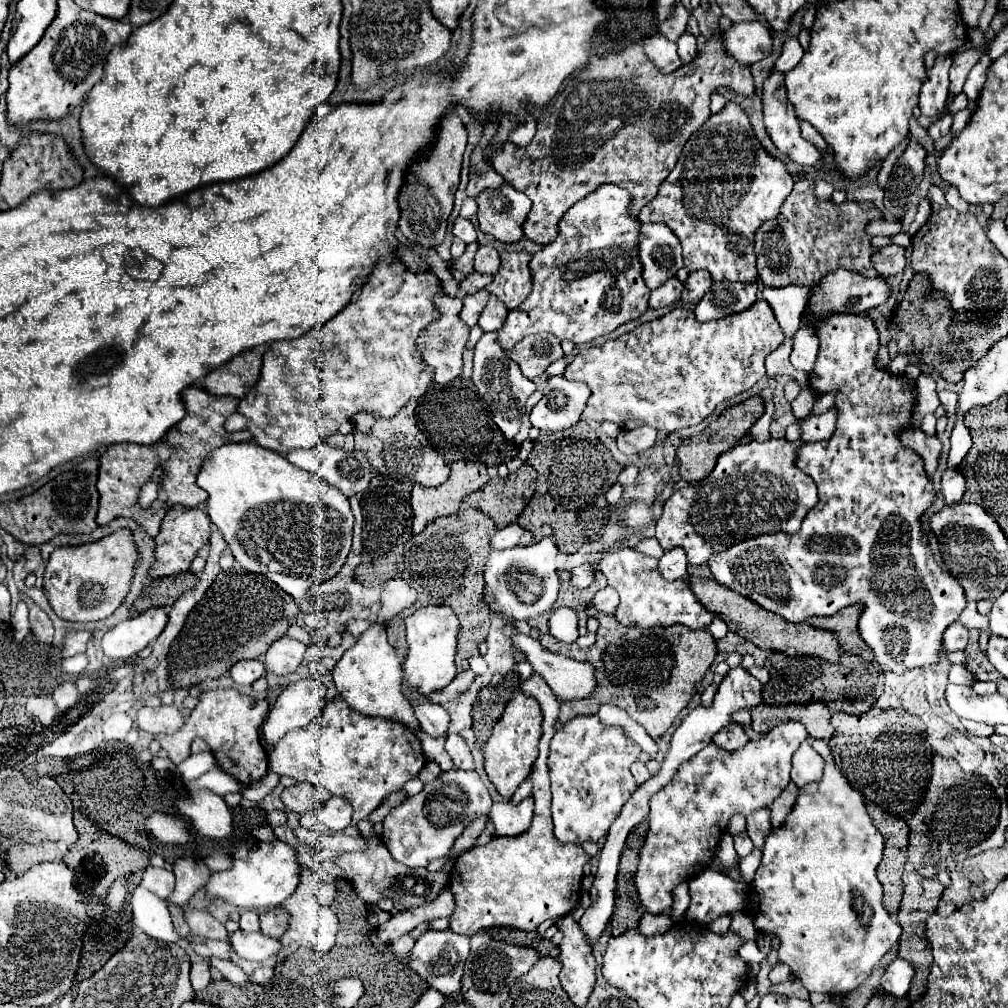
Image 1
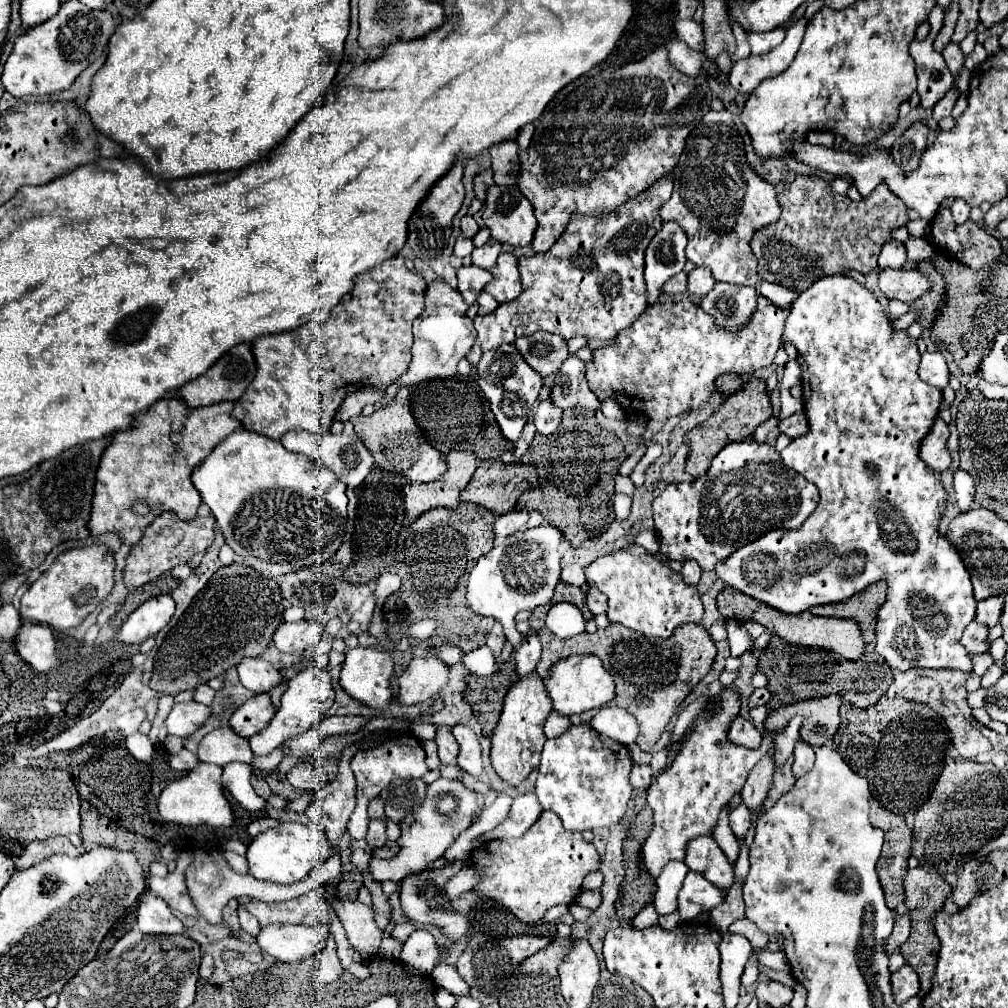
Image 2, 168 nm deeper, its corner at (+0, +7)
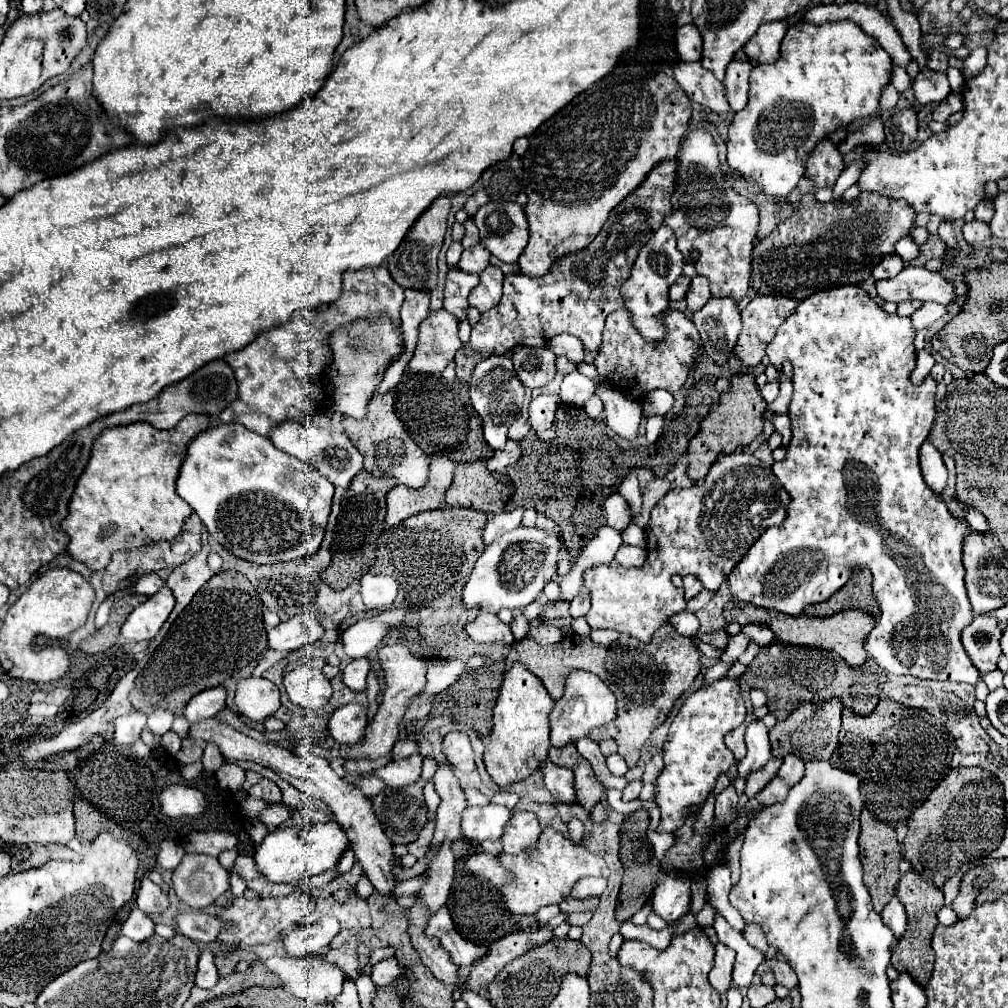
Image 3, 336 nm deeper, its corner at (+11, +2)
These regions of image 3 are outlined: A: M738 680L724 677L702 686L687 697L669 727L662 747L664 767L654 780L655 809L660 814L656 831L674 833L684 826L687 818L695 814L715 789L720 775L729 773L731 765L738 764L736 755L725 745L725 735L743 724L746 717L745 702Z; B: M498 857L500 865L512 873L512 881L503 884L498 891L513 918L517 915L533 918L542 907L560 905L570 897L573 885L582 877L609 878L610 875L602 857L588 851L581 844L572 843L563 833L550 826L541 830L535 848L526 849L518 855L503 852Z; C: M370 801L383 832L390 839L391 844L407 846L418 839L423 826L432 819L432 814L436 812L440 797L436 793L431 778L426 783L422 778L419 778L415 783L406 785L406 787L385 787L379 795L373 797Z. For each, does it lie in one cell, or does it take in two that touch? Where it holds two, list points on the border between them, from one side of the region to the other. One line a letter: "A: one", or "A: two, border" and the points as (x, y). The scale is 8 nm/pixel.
A: one
B: one
C: two, border (425, 783), (421, 789), (427, 810), (431, 814)

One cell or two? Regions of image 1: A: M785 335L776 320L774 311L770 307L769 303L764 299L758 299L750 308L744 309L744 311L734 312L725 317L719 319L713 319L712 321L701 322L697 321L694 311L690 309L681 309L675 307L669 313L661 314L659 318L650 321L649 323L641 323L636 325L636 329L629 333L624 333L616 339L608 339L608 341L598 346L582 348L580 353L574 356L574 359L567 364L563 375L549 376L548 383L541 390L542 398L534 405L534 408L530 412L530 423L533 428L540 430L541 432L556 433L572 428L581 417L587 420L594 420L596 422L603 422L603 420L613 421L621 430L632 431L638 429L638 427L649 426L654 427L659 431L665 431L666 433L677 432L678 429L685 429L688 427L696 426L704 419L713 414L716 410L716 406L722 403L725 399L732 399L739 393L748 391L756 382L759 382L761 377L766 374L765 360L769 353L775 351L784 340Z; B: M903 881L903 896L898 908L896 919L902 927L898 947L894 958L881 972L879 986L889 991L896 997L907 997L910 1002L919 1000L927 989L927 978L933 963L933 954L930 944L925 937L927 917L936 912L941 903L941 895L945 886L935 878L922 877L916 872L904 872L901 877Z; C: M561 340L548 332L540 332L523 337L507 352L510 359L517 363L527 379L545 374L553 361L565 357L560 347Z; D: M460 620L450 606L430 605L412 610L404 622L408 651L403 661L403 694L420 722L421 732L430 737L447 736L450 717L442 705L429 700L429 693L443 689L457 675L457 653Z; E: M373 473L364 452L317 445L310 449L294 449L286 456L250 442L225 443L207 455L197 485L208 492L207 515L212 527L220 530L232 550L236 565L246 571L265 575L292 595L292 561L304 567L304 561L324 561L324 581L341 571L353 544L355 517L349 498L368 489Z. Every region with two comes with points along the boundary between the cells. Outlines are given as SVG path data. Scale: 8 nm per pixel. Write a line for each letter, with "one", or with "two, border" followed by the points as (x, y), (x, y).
A: two, border (562, 375), (569, 380), (582, 381), (589, 390), (590, 394), (586, 399), (582, 416)
B: two, border (897, 957), (899, 956), (907, 960), (914, 970), (907, 996)
C: one
D: two, border (404, 685), (416, 687), (428, 696)
E: two, border (285, 458), (296, 466), (323, 478), (348, 498)

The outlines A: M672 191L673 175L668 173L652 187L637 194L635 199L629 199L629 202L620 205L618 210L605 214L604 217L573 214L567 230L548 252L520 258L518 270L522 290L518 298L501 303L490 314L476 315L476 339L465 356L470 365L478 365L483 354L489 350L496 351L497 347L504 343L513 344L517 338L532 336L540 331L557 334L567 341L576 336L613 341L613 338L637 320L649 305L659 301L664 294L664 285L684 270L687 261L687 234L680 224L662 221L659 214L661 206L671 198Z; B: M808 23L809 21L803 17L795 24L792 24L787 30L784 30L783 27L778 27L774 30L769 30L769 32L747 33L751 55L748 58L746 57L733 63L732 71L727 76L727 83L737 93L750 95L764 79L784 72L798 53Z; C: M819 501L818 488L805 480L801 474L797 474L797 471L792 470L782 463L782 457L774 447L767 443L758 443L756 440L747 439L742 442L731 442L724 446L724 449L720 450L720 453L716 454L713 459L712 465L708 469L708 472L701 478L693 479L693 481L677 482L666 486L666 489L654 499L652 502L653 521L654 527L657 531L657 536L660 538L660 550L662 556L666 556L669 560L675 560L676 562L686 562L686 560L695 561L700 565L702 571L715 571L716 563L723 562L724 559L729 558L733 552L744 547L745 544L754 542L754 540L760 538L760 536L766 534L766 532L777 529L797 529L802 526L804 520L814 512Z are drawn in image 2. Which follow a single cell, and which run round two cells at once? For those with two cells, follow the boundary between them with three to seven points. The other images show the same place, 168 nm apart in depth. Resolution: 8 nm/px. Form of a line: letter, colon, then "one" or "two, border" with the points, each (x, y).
A: two, border (663, 221), (659, 230), (651, 238), (644, 253), (643, 279), (646, 303), (648, 305)
B: two, border (787, 30), (783, 39), (774, 48), (763, 53), (751, 54)
C: one

